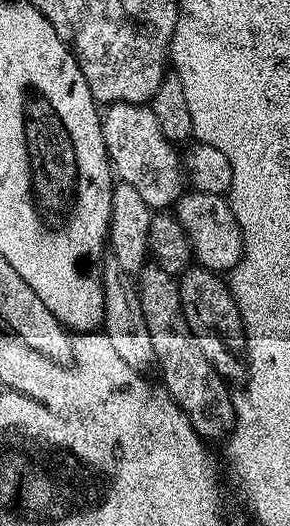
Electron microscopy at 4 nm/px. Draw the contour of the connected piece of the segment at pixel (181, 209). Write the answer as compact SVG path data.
M184 191L173 205L173 215L181 222L189 238L198 267L208 268L210 272L227 274L237 266L237 262L243 257L243 235L239 217L233 214L226 195Z

